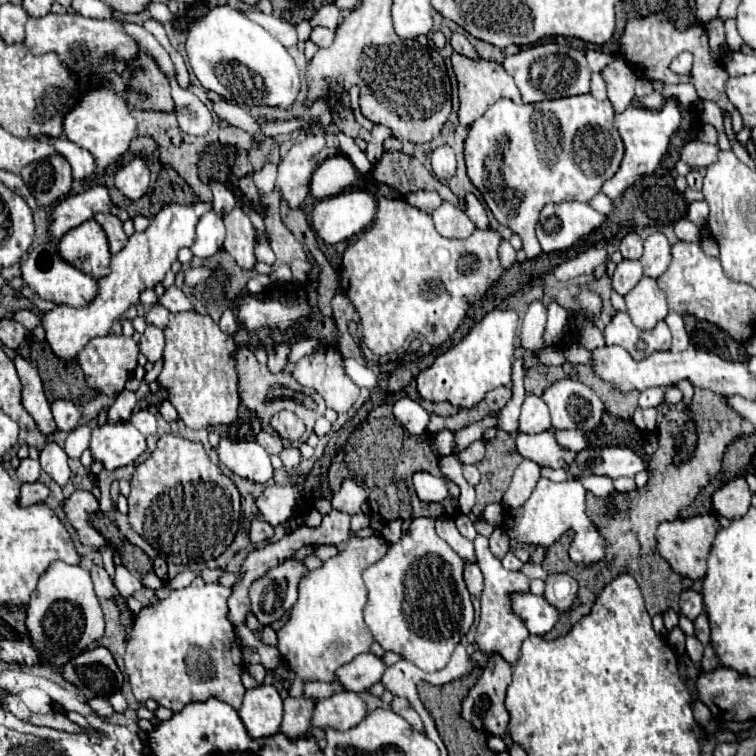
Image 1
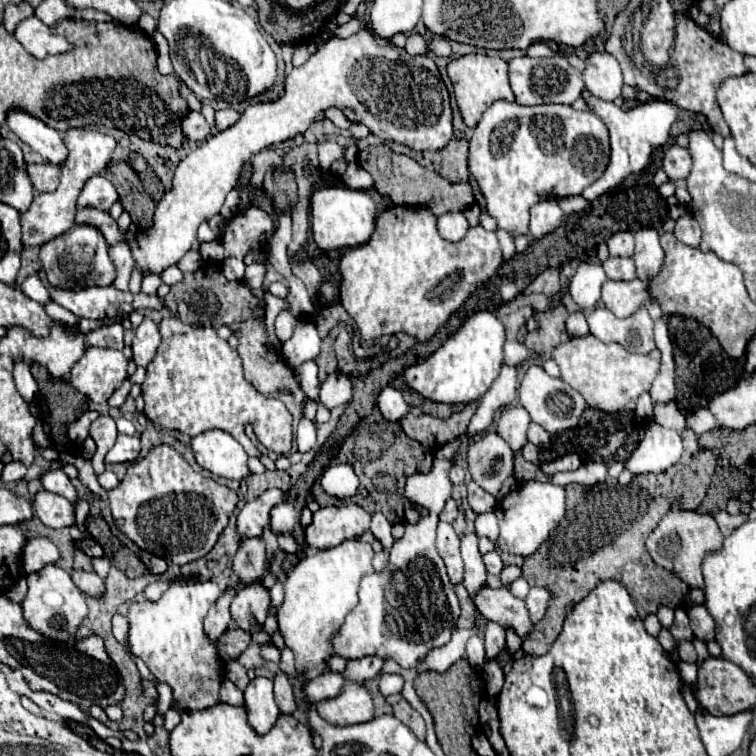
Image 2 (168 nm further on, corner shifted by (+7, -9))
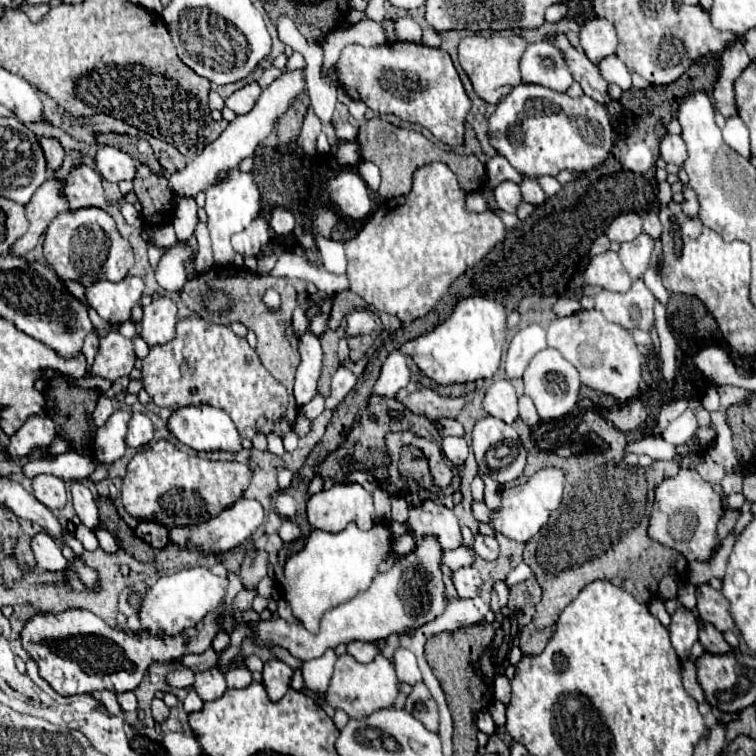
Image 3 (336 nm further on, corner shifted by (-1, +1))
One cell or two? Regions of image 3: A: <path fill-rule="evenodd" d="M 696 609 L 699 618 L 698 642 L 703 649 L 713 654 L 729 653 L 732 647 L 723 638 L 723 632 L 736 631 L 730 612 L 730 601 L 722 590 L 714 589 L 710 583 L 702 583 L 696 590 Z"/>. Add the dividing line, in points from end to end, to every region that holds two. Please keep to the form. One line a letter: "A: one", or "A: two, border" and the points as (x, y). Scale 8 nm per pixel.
A: two, border (699, 618), (710, 622), (722, 632)

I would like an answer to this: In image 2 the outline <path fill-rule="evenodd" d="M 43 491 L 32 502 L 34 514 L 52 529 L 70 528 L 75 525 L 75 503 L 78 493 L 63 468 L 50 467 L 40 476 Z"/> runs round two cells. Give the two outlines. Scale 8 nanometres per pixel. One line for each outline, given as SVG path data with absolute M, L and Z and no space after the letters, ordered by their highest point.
M52 466L45 470L40 476L40 482L44 490L50 490L56 495L61 495L73 504L78 501L78 493L72 484L72 480L63 472L63 468L60 466L57 466L57 469Z
M41 490L32 502L34 514L52 529L70 528L75 525L75 504L50 490Z

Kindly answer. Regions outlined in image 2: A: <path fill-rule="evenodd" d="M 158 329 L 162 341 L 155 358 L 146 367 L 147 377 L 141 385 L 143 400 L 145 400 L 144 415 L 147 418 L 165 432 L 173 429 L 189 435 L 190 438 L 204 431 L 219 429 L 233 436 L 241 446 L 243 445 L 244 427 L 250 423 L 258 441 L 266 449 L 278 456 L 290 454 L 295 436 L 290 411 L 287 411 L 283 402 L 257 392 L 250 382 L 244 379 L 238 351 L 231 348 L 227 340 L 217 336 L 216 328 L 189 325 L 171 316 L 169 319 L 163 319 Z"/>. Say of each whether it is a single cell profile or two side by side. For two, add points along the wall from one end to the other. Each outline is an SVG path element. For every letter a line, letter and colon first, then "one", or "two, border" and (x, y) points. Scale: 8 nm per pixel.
A: one

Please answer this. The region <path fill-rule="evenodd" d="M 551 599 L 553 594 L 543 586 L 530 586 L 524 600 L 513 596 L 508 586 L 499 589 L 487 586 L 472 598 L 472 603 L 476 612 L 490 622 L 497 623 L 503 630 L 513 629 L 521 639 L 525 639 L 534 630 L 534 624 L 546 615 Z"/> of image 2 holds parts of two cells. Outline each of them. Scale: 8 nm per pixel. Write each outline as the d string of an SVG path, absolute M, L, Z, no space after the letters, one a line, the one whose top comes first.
M508 586L499 589L483 587L472 601L476 612L487 617L490 622L497 623L503 630L513 629L521 639L525 639L534 630L525 600L513 596Z
M530 586L529 594L525 600L527 610L530 611L532 623L537 624L546 615L549 603L553 599L553 594L543 586Z

